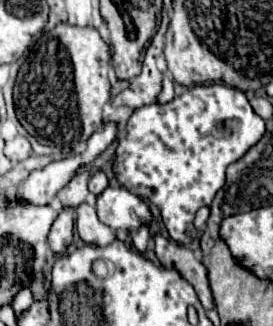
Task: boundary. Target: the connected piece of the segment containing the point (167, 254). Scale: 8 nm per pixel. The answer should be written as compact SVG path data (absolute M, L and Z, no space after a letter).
M158 234L154 238L154 252L156 252L158 260L162 262L162 266L176 268L180 272L180 276L194 286L204 310L214 308L214 298L212 298L210 284L208 284L206 266L200 260L196 260L196 256L190 248L180 246L174 240L168 240Z

